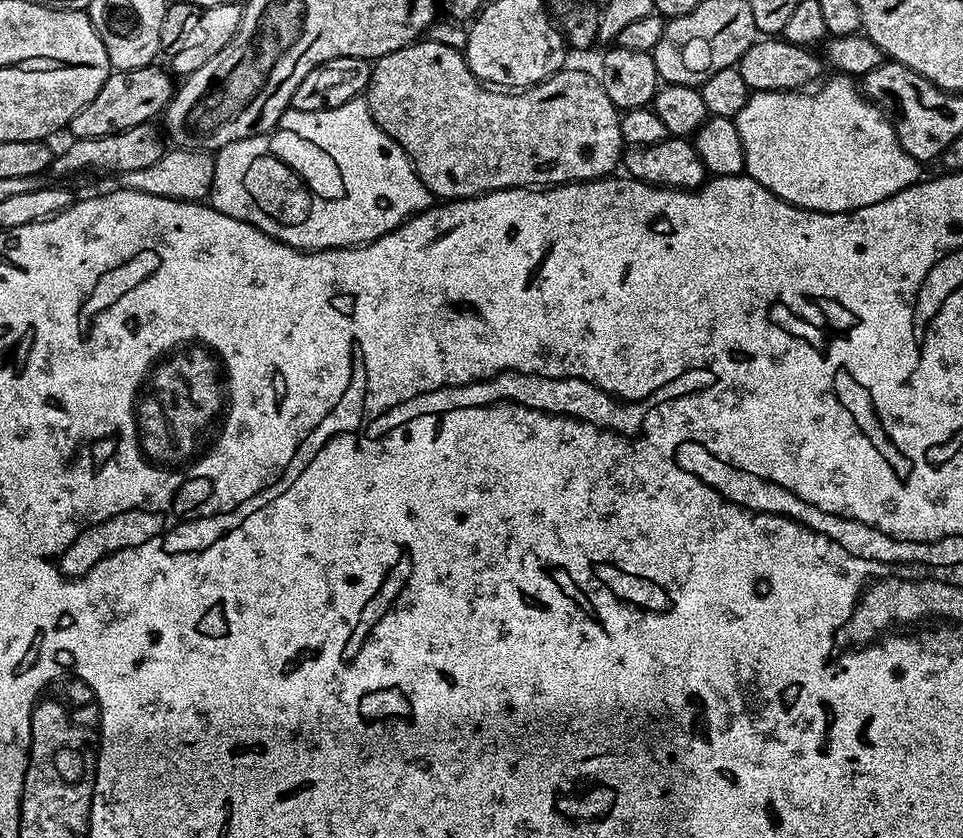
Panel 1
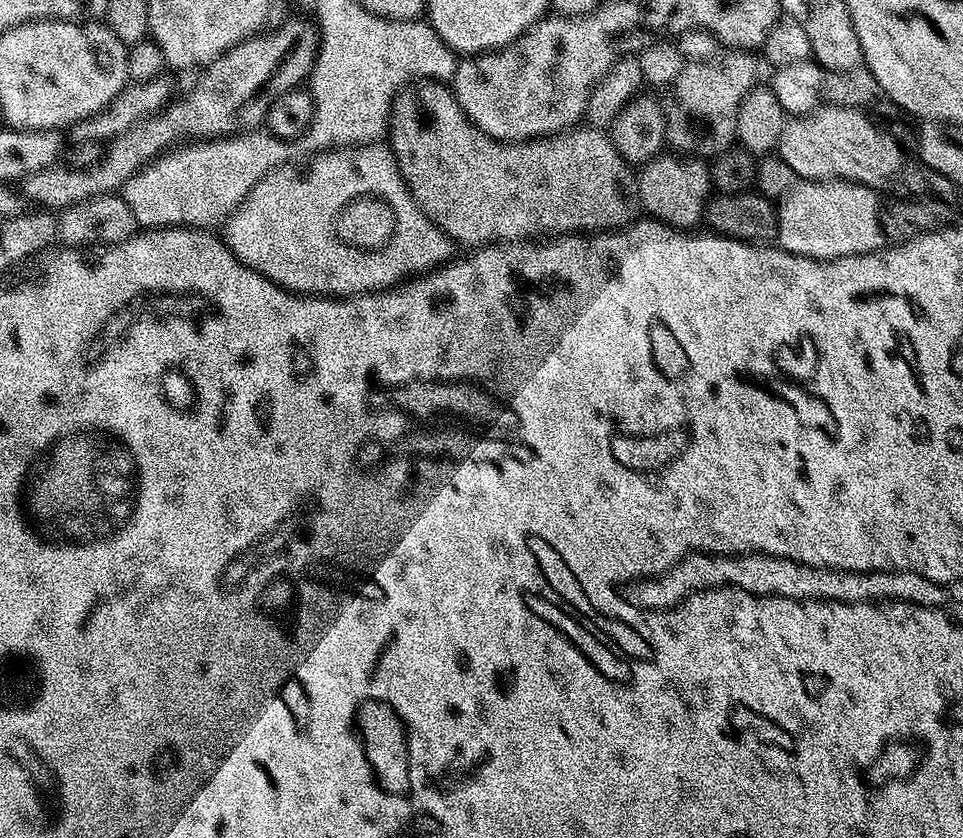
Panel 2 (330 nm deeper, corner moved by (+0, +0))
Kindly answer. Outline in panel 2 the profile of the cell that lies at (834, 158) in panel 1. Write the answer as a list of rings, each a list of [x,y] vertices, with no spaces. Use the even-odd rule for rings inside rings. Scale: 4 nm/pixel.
[[[806,180],[797,182],[779,201],[776,209],[776,235],[774,237],[775,243],[783,248],[785,252],[790,254],[798,254],[799,256],[809,256],[815,260],[837,260],[843,256],[857,256],[858,254],[866,254],[867,252],[879,252],[881,248],[885,247],[886,237],[884,228],[880,224],[880,205],[882,203],[881,197],[876,197],[877,189],[867,184],[855,184],[849,180]]]

